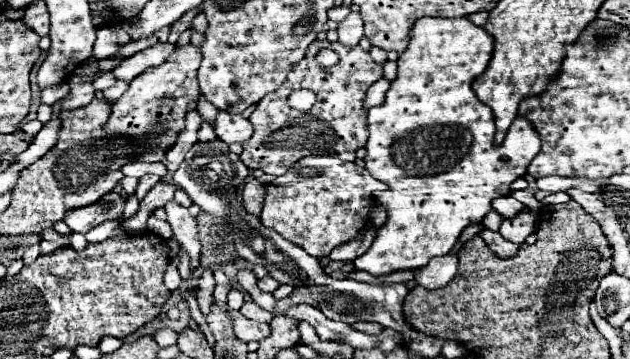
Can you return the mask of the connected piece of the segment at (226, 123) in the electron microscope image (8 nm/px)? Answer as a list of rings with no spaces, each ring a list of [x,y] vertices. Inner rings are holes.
[[[220,110],[216,120],[214,120],[214,130],[218,134],[220,140],[224,140],[226,144],[232,144],[232,142],[246,142],[250,136],[252,136],[252,124],[242,116],[242,114],[230,114],[230,112],[224,112]]]

